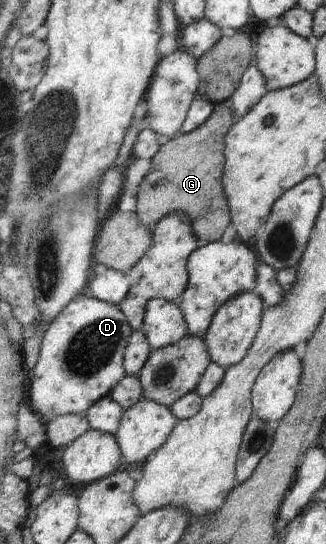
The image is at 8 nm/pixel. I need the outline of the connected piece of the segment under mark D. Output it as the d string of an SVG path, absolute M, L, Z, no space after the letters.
M79 294L54 319L48 327L41 343L38 364L34 367L28 381L28 401L44 419L50 421L65 414L85 414L93 430L101 430L114 436L122 420L123 406L110 395L128 374L124 368L125 355L133 333L125 312L115 304L90 295Z

